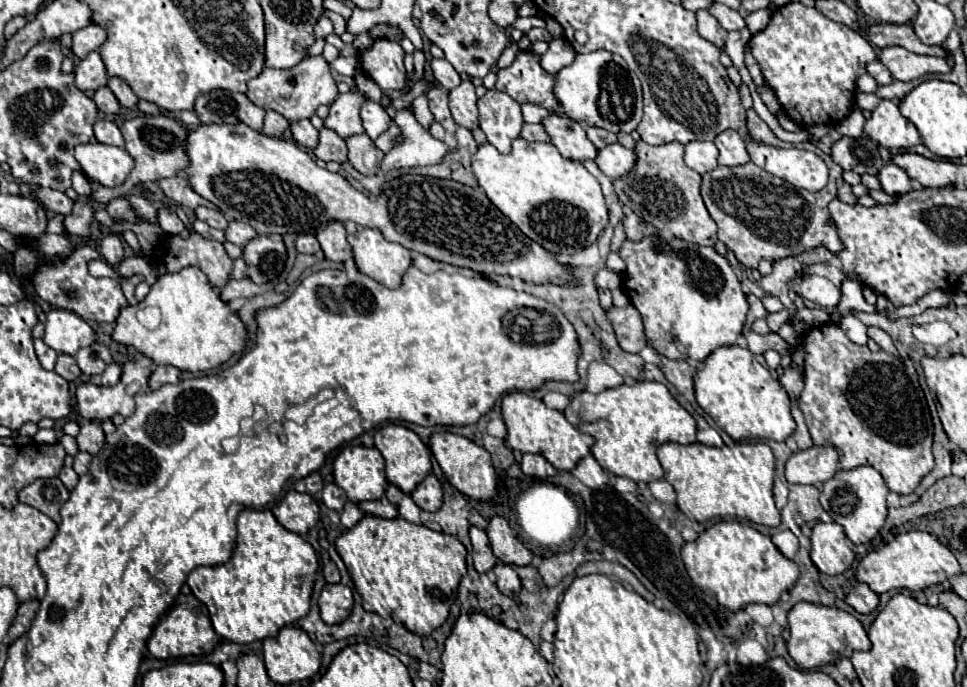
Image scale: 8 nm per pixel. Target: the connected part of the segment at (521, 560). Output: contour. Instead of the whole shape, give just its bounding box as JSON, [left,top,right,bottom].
[486,516,534,566]

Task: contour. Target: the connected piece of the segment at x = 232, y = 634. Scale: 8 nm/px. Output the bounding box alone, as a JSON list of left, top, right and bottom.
[188,508,318,644]

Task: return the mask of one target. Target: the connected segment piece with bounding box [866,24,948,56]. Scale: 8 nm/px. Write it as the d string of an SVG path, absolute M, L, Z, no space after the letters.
M872 24L866 28L866 32L868 32L868 40L878 48L902 46L902 48L916 52L916 54L948 56L940 46L922 44L908 24Z

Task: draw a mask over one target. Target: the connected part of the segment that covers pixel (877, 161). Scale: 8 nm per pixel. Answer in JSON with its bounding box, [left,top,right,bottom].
[830,136,884,174]

